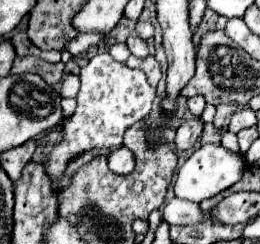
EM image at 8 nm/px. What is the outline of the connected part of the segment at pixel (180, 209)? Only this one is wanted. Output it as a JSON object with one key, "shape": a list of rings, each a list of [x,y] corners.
{"shape":[[[174,197],[172,201],[168,201],[164,205],[162,219],[168,225],[192,225],[192,223],[198,223],[200,219],[204,219],[204,215],[202,215],[198,203]]]}

